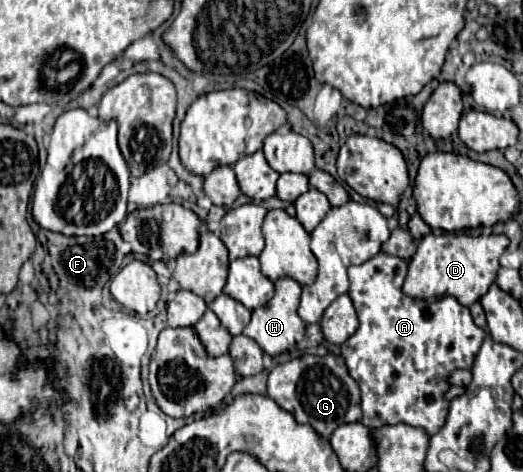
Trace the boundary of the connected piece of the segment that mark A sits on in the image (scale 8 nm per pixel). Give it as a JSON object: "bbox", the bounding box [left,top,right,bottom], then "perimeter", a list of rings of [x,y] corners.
{"bbox":[342,254,486,436],"perimeter":[[[376,254],[370,262],[362,266],[350,266],[350,298],[358,312],[358,330],[342,344],[342,358],[346,360],[350,376],[358,382],[362,392],[362,424],[368,428],[380,428],[388,424],[410,424],[424,428],[430,436],[436,434],[448,414],[448,400],[444,392],[448,390],[448,376],[456,368],[470,368],[474,356],[486,338],[486,332],[478,328],[470,316],[470,310],[462,306],[456,298],[442,298],[434,304],[410,298],[402,292],[402,285],[408,271],[408,262],[388,254]]]}

